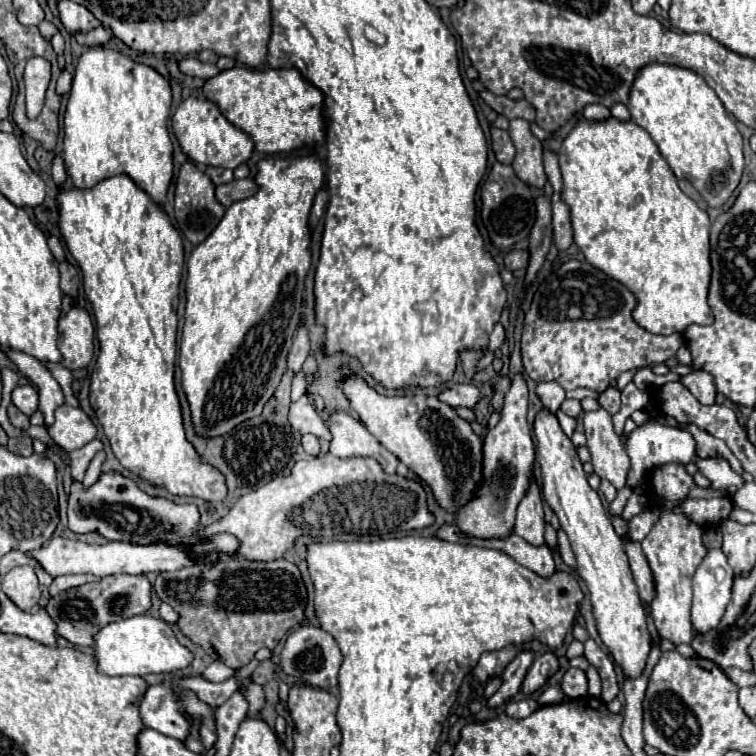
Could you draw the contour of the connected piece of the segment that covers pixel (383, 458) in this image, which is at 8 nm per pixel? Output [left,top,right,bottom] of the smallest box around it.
[326,412,398,474]

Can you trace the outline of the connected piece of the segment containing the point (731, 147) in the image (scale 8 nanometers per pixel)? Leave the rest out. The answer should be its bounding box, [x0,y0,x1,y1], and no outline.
[628,64,744,206]

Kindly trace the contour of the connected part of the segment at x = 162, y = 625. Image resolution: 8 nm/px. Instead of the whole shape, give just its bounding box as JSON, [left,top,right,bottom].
[94,614,194,676]

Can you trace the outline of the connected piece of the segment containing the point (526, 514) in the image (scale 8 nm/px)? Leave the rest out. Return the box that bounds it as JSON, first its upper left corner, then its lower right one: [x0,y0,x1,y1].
[514,482,544,546]

